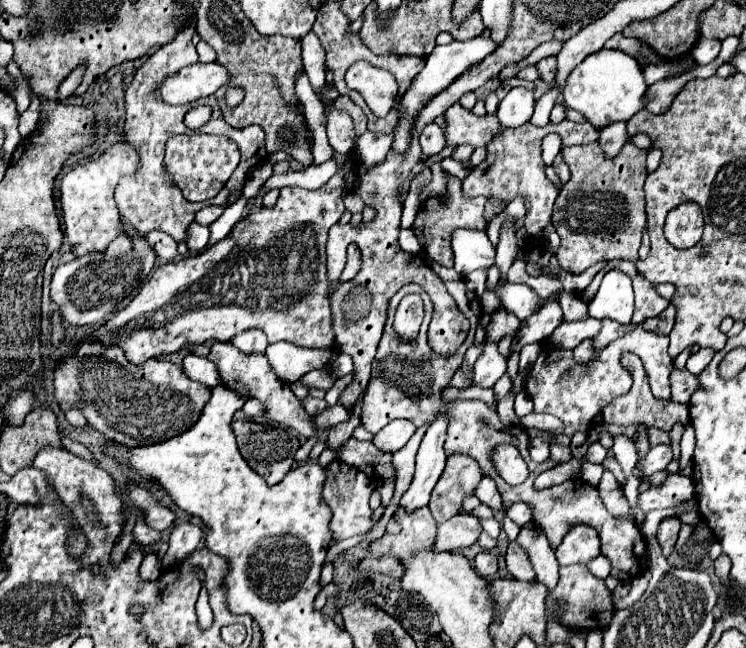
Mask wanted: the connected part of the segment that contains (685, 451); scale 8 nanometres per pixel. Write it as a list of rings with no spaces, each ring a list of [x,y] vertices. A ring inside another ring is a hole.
[[[691,424],[684,426],[682,438],[680,441],[681,457],[679,462],[679,471],[692,461],[695,449],[695,431]]]

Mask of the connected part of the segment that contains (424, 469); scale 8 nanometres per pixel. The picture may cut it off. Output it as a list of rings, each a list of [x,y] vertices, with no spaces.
[[[441,416],[439,420],[435,420],[431,424],[431,428],[427,428],[427,432],[423,436],[423,442],[417,452],[415,478],[401,500],[403,508],[407,508],[407,512],[415,512],[429,504],[431,490],[437,484],[437,480],[445,468],[445,460],[447,460],[445,452],[443,452],[445,430],[447,430],[447,422]]]

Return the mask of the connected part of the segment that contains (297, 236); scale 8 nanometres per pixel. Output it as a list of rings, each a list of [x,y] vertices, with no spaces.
[[[351,152],[351,158],[347,156],[341,156],[341,154],[333,154],[333,158],[339,162],[339,168],[341,172],[337,176],[333,176],[325,186],[321,186],[319,190],[305,190],[305,188],[297,188],[297,186],[291,186],[291,188],[281,188],[281,196],[277,200],[277,206],[275,208],[255,208],[243,222],[235,224],[235,228],[231,230],[231,234],[227,238],[223,238],[221,242],[213,244],[209,250],[201,252],[199,256],[187,256],[187,258],[181,258],[177,262],[169,262],[169,264],[163,264],[155,270],[155,274],[151,276],[149,282],[143,284],[143,288],[139,290],[139,294],[121,310],[117,312],[111,320],[103,322],[101,326],[97,326],[95,330],[91,330],[89,334],[83,336],[81,342],[101,342],[103,346],[119,346],[123,352],[125,352],[125,358],[131,362],[131,364],[141,364],[149,358],[159,358],[159,356],[165,356],[165,354],[173,354],[173,352],[179,352],[183,348],[187,348],[189,344],[203,344],[205,340],[217,340],[217,342],[229,342],[233,336],[237,336],[239,332],[245,332],[245,330],[251,330],[251,328],[261,328],[267,338],[269,338],[269,344],[275,344],[275,342],[291,342],[295,346],[305,346],[305,348],[327,348],[327,346],[333,346],[335,342],[335,336],[331,332],[331,304],[329,304],[329,296],[331,296],[331,282],[329,282],[329,276],[327,276],[327,258],[325,258],[325,242],[327,242],[327,232],[333,224],[339,222],[341,214],[345,212],[345,206],[343,206],[343,194],[349,192],[355,184],[355,152]]]

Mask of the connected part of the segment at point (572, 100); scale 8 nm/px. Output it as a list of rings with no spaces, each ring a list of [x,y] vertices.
[[[599,50],[573,68],[563,88],[563,102],[567,108],[581,112],[593,128],[601,130],[613,122],[627,122],[633,114],[641,112],[647,104],[647,90],[643,70],[633,56],[621,50]]]

